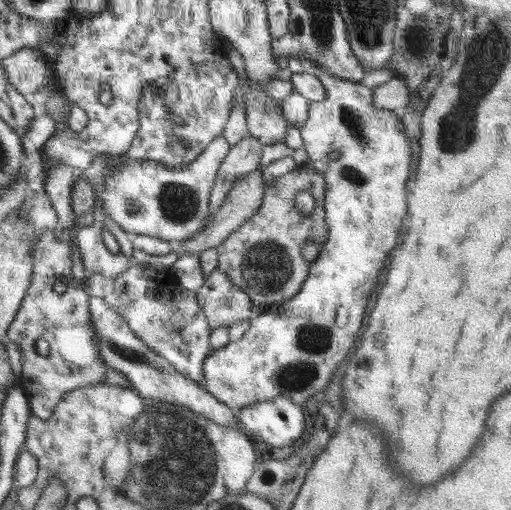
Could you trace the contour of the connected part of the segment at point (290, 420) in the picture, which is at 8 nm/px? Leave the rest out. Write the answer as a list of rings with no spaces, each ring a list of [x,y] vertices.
[[[285,397],[262,400],[235,411],[243,426],[259,441],[273,447],[291,444],[307,429],[304,406]]]

